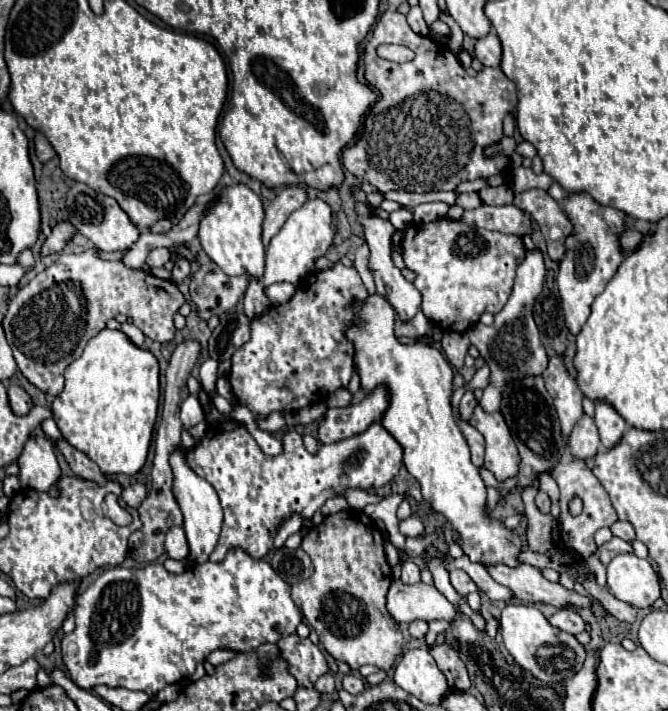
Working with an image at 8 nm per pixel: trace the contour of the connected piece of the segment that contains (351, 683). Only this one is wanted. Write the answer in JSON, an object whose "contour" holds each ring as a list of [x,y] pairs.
{"contour":[[[350,673],[350,675],[346,675],[346,677],[342,679],[342,687],[344,687],[348,693],[358,695],[358,693],[362,693],[362,691],[364,691],[364,681],[362,681],[362,677],[360,677],[360,675]]]}

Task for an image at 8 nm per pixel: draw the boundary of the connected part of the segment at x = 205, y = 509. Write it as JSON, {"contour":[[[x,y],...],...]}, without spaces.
{"contour":[[[182,445],[176,447],[170,453],[170,467],[172,467],[172,473],[174,473],[172,493],[174,493],[180,509],[182,509],[182,515],[184,515],[184,531],[186,531],[188,545],[190,545],[190,561],[192,563],[204,563],[204,561],[208,561],[208,555],[216,547],[220,527],[222,527],[222,507],[220,507],[220,501],[218,501],[218,495],[208,481],[198,477],[188,467]]]}

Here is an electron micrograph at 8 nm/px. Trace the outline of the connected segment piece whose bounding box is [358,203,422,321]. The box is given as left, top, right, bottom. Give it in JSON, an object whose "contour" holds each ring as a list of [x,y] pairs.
{"contour":[[[358,205],[358,217],[360,217],[360,223],[364,227],[364,233],[366,233],[366,243],[370,245],[370,263],[368,263],[368,269],[372,271],[374,279],[376,279],[376,287],[378,287],[378,293],[392,305],[392,309],[396,309],[396,315],[402,319],[402,321],[410,321],[418,309],[420,309],[420,303],[422,303],[422,295],[420,291],[402,275],[400,269],[394,267],[392,259],[390,259],[390,247],[392,247],[392,235],[394,235],[394,227],[392,223],[386,219],[374,219],[370,217],[370,207],[368,205]]]}

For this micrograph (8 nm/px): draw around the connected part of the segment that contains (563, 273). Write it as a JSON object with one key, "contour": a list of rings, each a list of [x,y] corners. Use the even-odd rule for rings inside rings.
{"contour":[[[572,193],[562,201],[562,209],[566,211],[568,219],[574,225],[572,235],[566,241],[568,253],[564,261],[560,263],[558,271],[558,289],[560,289],[560,299],[562,299],[562,309],[564,309],[564,323],[572,335],[578,335],[582,325],[590,317],[590,307],[592,301],[604,291],[606,283],[614,277],[616,269],[622,263],[622,253],[618,245],[618,235],[626,227],[626,217],[622,211],[604,207],[596,203],[590,195],[586,193]]]}

